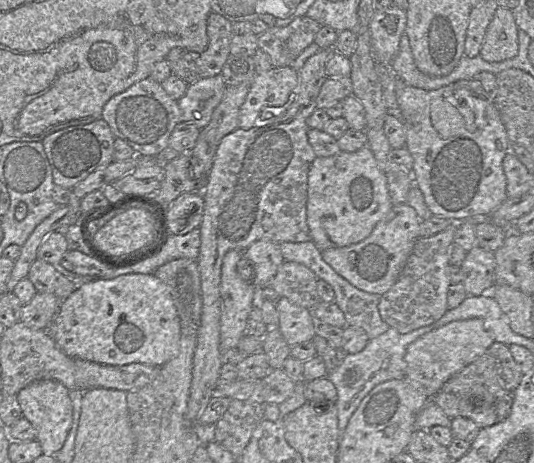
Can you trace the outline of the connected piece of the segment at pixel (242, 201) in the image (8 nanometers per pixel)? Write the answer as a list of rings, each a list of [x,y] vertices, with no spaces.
[[[334,48],[320,49],[307,59],[298,71],[298,87],[289,106],[281,116],[273,116],[273,122],[263,127],[250,129],[237,128],[220,142],[206,182],[199,185],[197,191],[204,200],[204,213],[199,226],[201,231],[200,252],[197,259],[202,289],[202,316],[197,335],[197,345],[193,358],[192,382],[188,400],[186,418],[197,423],[204,409],[214,396],[214,389],[220,381],[222,349],[220,342],[221,317],[221,268],[225,254],[230,250],[245,251],[259,240],[268,240],[277,244],[284,242],[311,241],[307,225],[306,206],[308,195],[308,172],[316,155],[308,142],[307,118],[316,109],[316,99],[323,83],[327,79],[326,62],[335,51]]]

